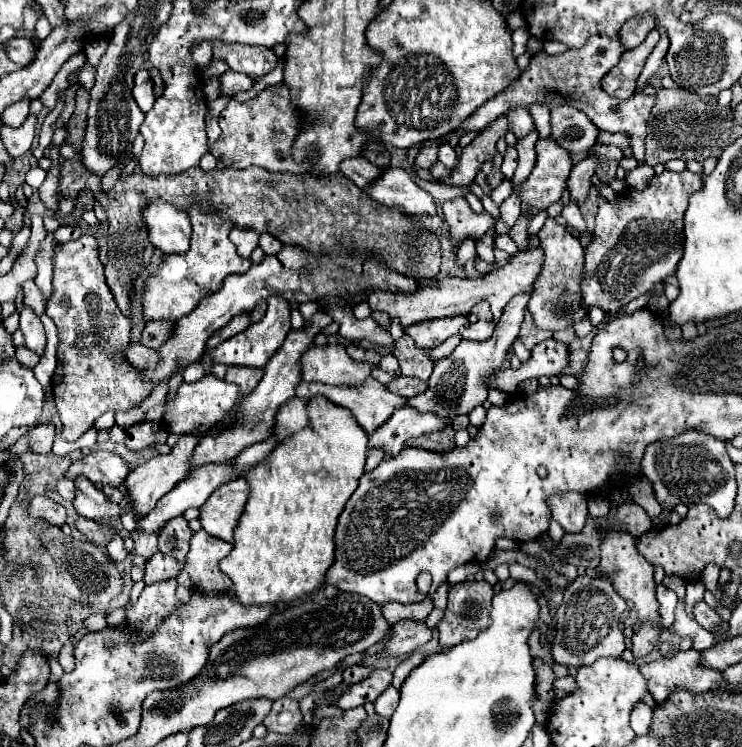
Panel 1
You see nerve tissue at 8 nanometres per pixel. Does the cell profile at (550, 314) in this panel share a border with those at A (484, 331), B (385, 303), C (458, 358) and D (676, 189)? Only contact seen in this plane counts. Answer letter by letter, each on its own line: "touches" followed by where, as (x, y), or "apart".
A: apart
B: touches (541, 267)
C: touches (528, 301)
D: touches (581, 281)

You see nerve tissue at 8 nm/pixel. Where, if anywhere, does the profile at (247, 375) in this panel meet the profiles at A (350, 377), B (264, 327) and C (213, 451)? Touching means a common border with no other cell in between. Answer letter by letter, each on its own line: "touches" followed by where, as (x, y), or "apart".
A: apart
B: touches (245, 365)
C: touches (256, 385)

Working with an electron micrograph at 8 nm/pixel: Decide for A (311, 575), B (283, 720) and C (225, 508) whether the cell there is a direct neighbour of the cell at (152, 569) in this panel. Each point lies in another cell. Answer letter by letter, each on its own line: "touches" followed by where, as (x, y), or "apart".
A: apart
B: apart
C: apart

